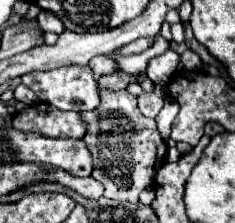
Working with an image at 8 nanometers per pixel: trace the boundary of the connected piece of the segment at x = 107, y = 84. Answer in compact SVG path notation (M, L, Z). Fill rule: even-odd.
M118 73L118 75L110 75L110 77L104 77L104 79L98 79L98 89L112 89L112 91L118 91L118 89L126 89L126 83L130 81L136 81L132 75L126 75L126 73Z

